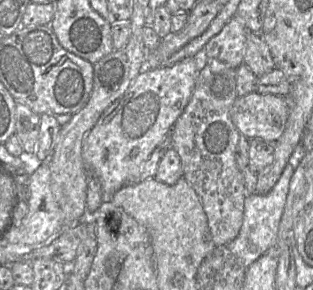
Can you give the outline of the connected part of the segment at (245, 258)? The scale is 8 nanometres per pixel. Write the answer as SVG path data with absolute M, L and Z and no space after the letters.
M295 160L289 161L279 180L267 194L251 194L245 197L242 227L238 236L226 246L246 269L278 243L279 226L294 170Z

